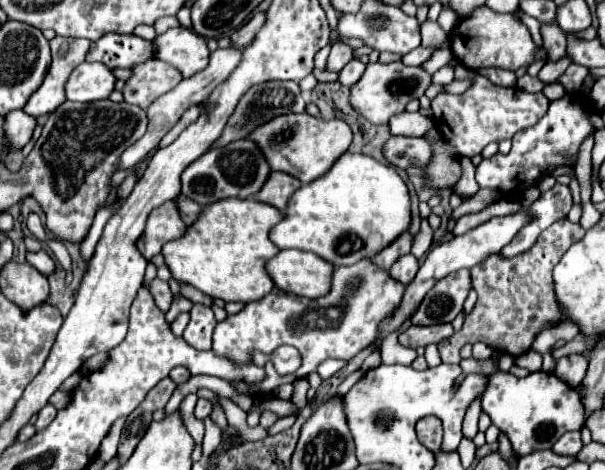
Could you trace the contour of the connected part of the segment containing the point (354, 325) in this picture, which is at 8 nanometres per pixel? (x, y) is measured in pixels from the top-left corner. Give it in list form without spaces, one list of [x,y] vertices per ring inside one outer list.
[[[359,260],[351,266],[339,266],[333,274],[331,292],[323,298],[311,300],[297,294],[287,294],[275,288],[271,294],[257,302],[245,304],[237,314],[229,314],[213,330],[213,352],[235,364],[251,364],[253,352],[271,354],[277,346],[291,344],[301,352],[303,366],[287,376],[279,376],[271,362],[265,364],[265,378],[261,382],[249,384],[245,380],[231,380],[229,384],[237,394],[247,394],[251,398],[267,396],[275,392],[281,384],[293,384],[299,378],[309,376],[327,358],[351,360],[357,352],[367,348],[375,340],[375,326],[383,314],[389,314],[399,306],[405,286],[389,278],[389,272],[375,270],[371,260]]]

